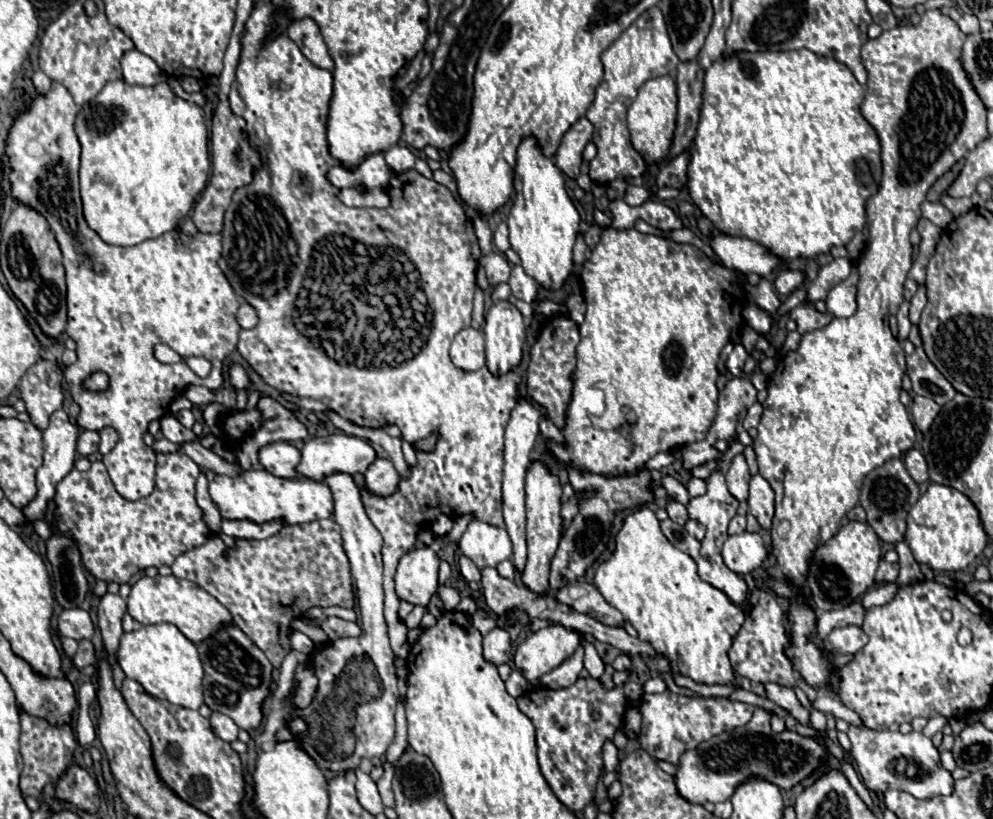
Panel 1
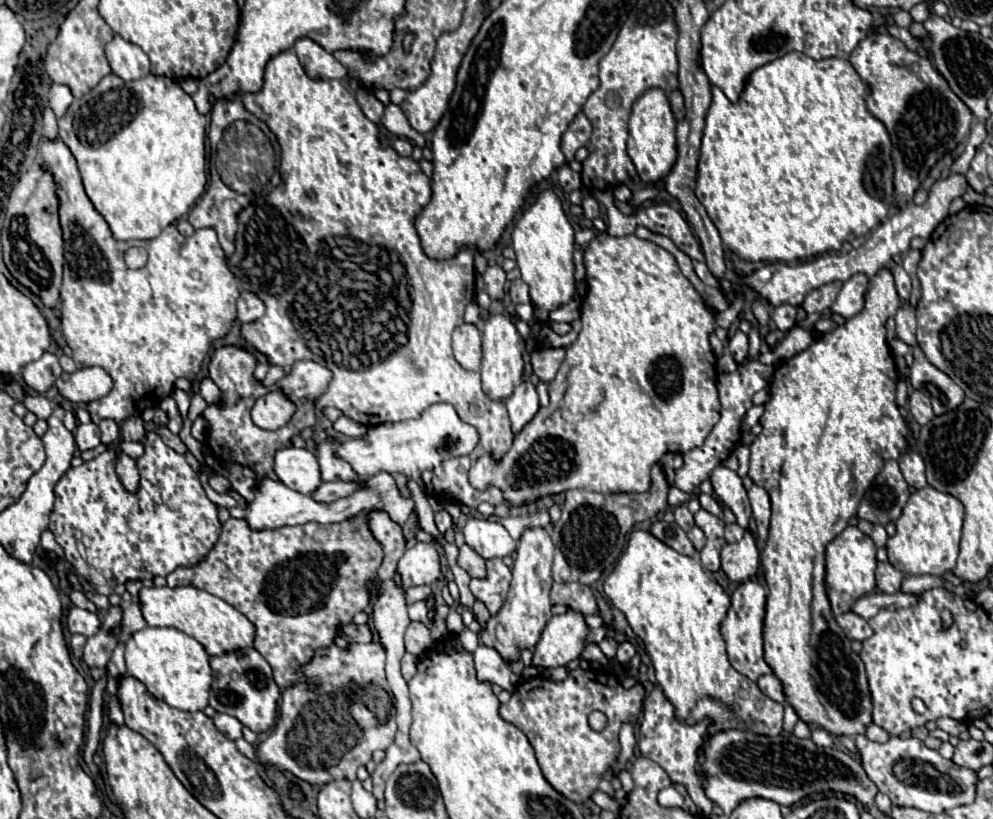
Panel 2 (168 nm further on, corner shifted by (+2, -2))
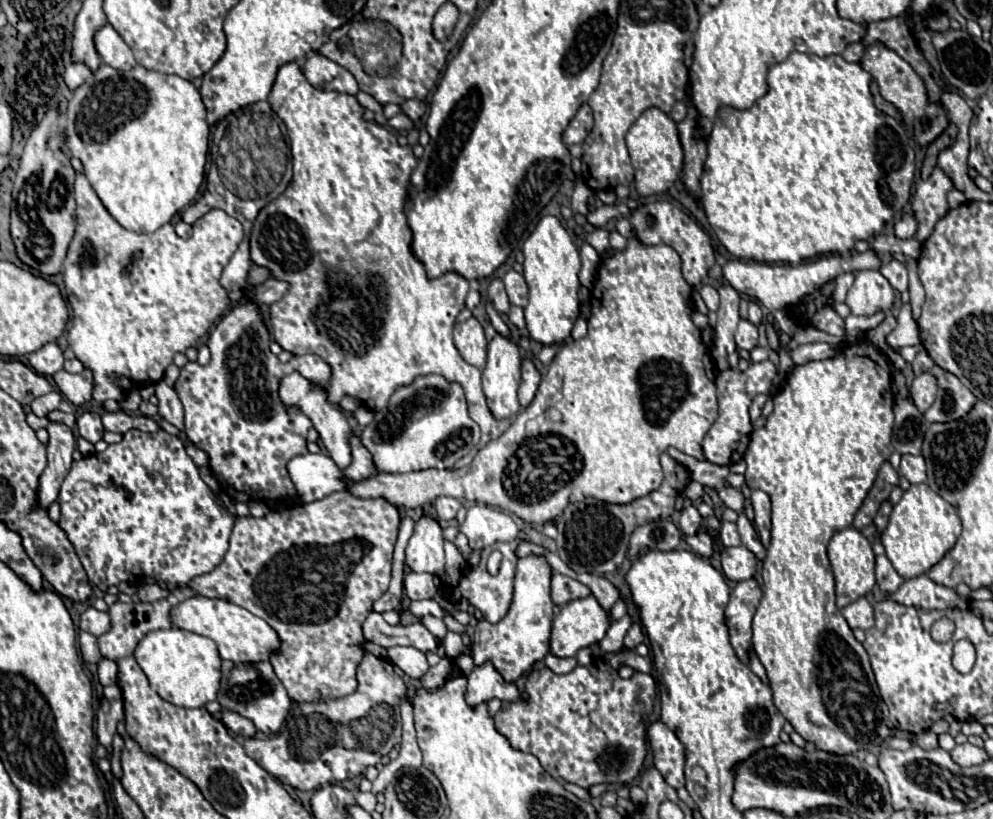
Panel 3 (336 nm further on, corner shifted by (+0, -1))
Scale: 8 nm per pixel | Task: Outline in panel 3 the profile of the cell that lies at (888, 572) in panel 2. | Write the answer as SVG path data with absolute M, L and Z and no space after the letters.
M886 556L876 558L876 582L884 592L896 592L902 584L904 578L894 570L890 560Z

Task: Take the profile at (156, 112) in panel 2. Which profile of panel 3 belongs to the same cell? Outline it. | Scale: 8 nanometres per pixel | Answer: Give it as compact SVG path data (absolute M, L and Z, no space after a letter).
M102 64L90 82L74 90L66 108L66 146L82 162L88 182L106 210L130 232L156 232L194 200L204 182L209 135L206 110L194 84L142 66L118 74L118 70Z

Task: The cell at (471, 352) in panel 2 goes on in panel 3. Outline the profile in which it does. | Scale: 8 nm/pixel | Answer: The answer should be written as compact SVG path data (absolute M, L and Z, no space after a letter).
M470 318L466 322L458 322L454 326L454 344L456 344L460 356L468 364L472 364L476 368L484 368L488 340L486 340L484 330L476 318Z

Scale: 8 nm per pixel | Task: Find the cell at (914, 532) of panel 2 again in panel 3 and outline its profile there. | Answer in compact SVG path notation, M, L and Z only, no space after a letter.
M912 484L894 506L888 528L882 534L882 544L896 572L908 580L928 574L930 568L936 566L942 556L956 544L960 532L962 524L956 508L948 504L940 494L936 494L928 484Z

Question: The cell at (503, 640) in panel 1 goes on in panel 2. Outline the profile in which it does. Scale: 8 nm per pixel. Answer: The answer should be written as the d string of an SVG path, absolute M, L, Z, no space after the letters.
M480 643L478 649L472 653L472 657L474 657L478 681L488 681L492 685L502 687L504 691L510 691L510 693L514 691L520 677L510 671L510 667L504 663L504 659L498 655L496 649Z

